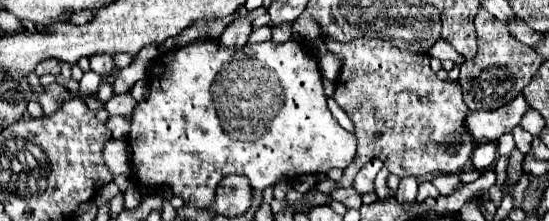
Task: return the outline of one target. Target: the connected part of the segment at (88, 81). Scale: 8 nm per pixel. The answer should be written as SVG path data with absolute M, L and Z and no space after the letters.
M89 70L89 72L83 74L83 78L81 78L79 84L81 84L81 94L93 94L101 86L101 76L95 74L93 70Z

